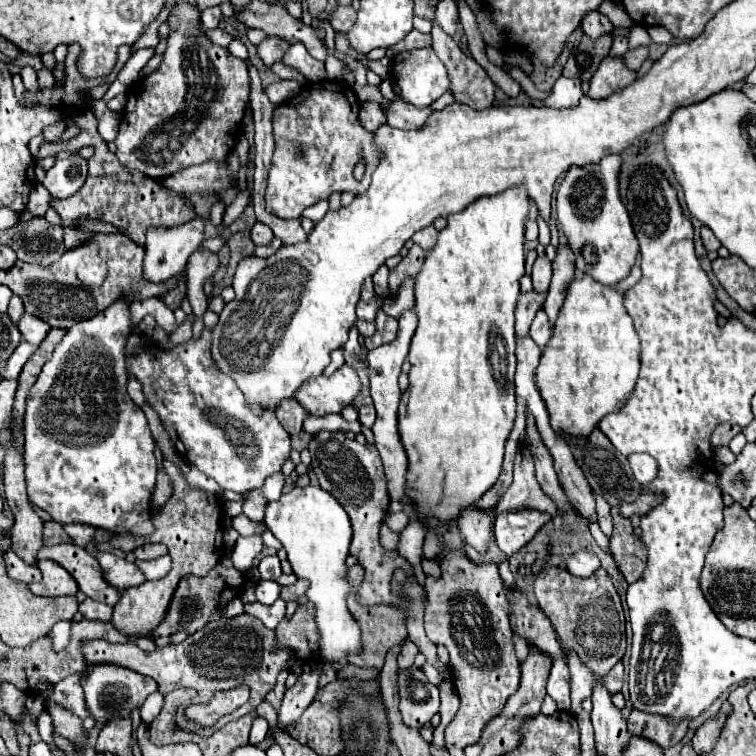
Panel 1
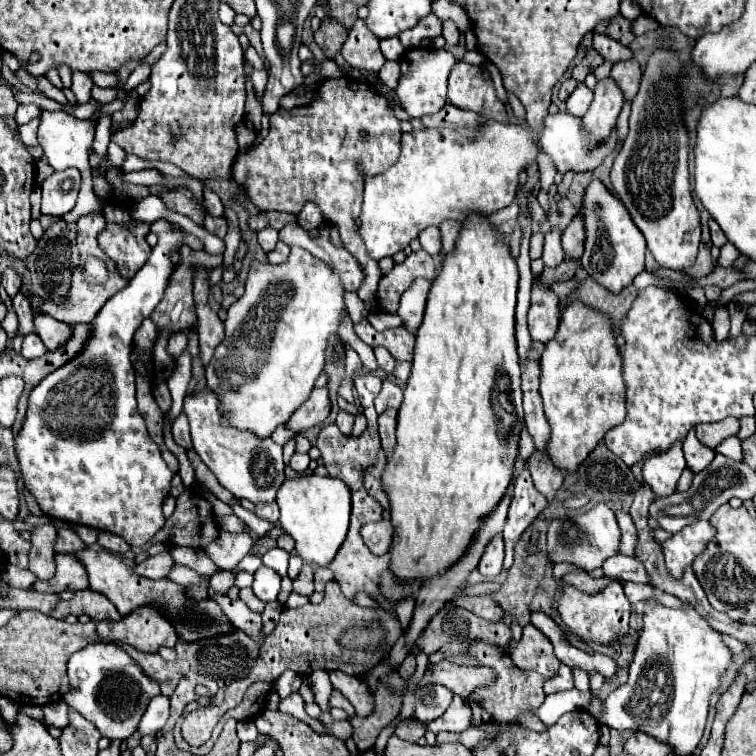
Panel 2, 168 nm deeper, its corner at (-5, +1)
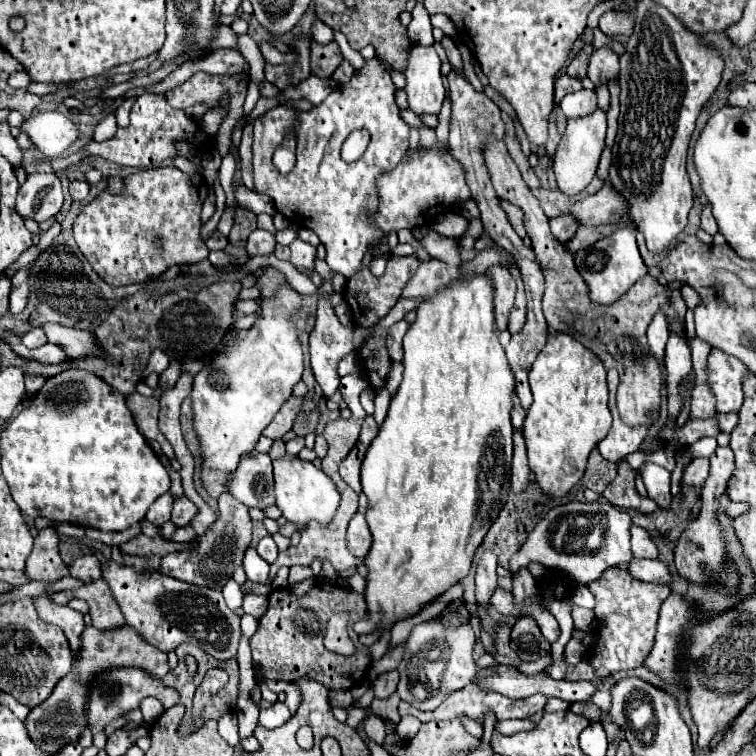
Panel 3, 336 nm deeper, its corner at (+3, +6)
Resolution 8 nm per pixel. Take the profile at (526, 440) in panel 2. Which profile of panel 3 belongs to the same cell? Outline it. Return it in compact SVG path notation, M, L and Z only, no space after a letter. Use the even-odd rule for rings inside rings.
M513 393L513 413L511 413L511 417L513 417L513 427L517 427L517 431L521 431L523 421L525 421L525 411L519 407L515 393Z

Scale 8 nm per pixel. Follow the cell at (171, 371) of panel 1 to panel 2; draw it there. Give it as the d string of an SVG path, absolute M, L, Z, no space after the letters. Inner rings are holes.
M211 390L187 396L183 412L187 414L191 424L195 452L199 454L203 464L217 476L221 486L225 486L235 498L247 498L253 504L267 504L275 500L275 494L285 480L281 446L277 446L271 438L259 440L249 432L235 432L235 428L223 428L219 400L215 400L215 394L211 394Z

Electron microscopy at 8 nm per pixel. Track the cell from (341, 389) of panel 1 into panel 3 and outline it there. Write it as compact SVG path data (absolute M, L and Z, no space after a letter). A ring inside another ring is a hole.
M291 397L283 403L283 407L279 409L279 413L275 415L275 419L265 427L263 435L271 437L271 439L281 439L287 431L291 431L293 427L293 421L297 419L299 411L303 409L303 403L305 403L307 397Z

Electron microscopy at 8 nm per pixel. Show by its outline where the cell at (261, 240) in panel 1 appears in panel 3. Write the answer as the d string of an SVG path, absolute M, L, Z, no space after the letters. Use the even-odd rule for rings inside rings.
M255 229L247 239L249 255L269 255L275 249L275 235L263 229Z

